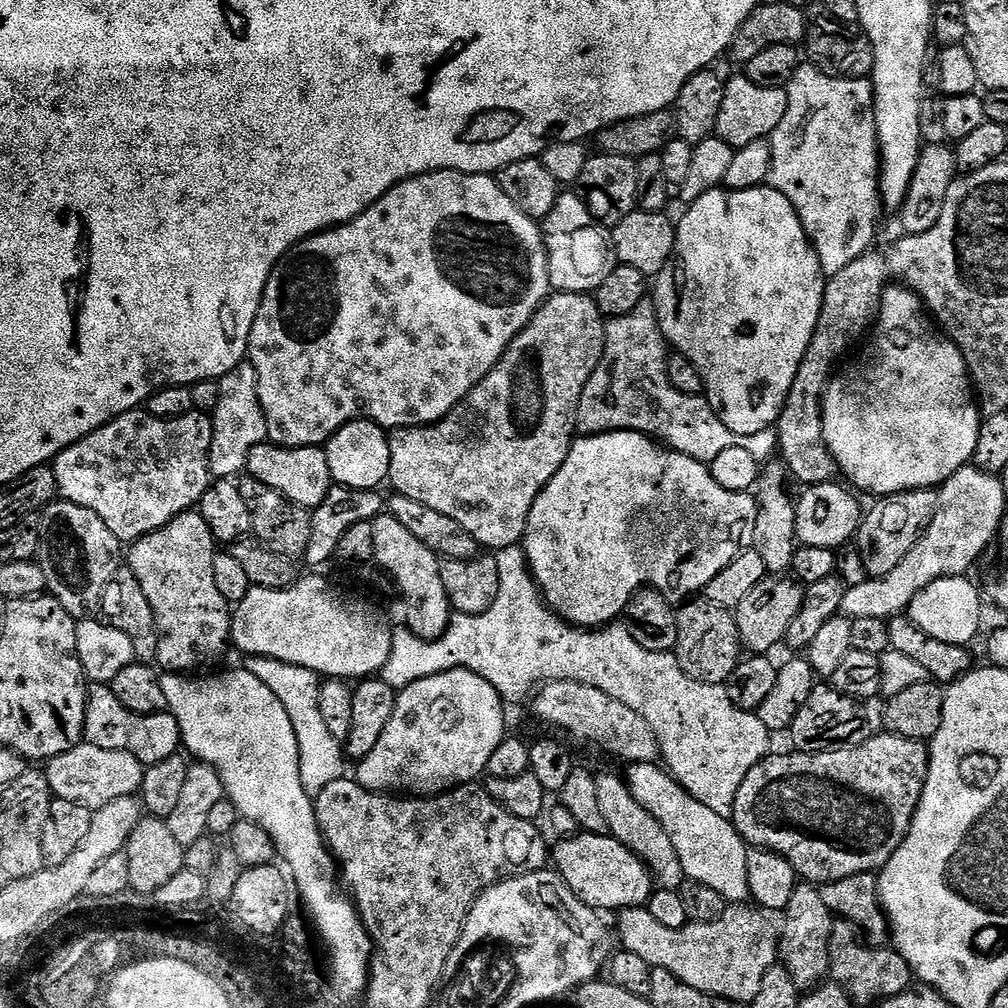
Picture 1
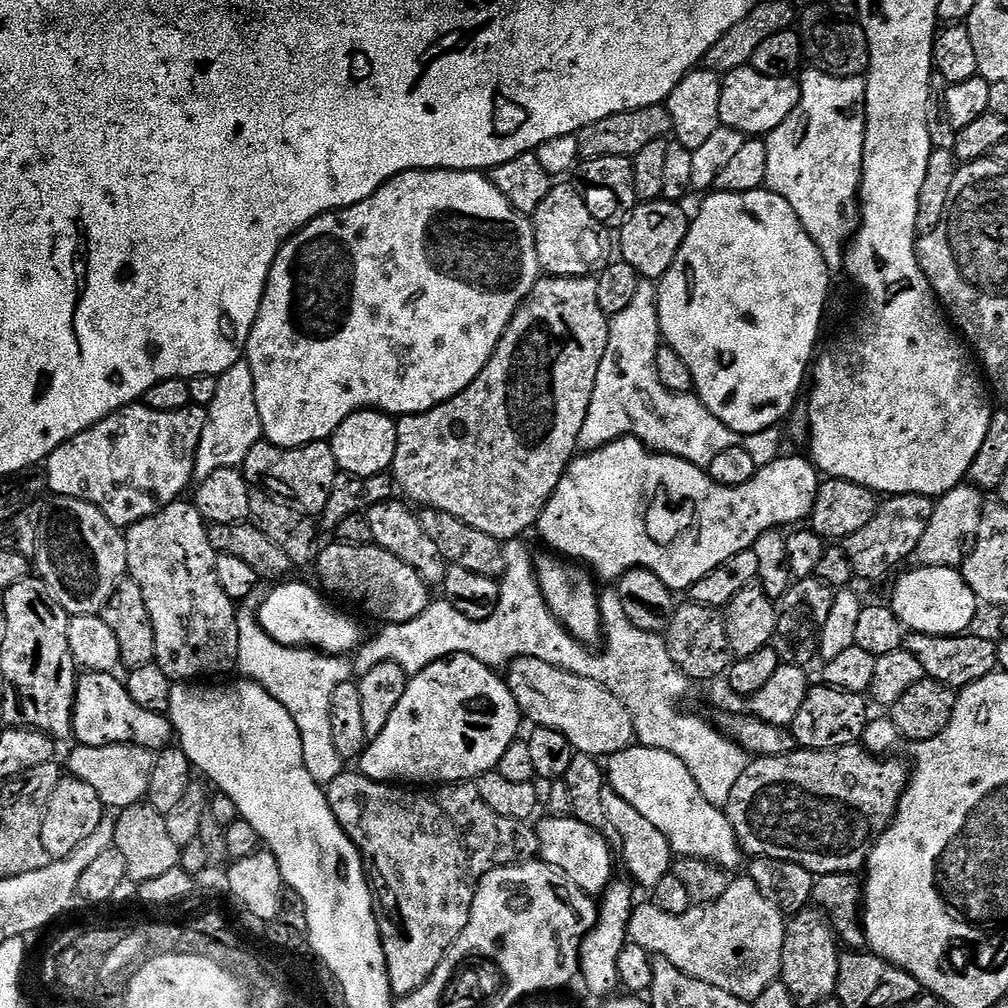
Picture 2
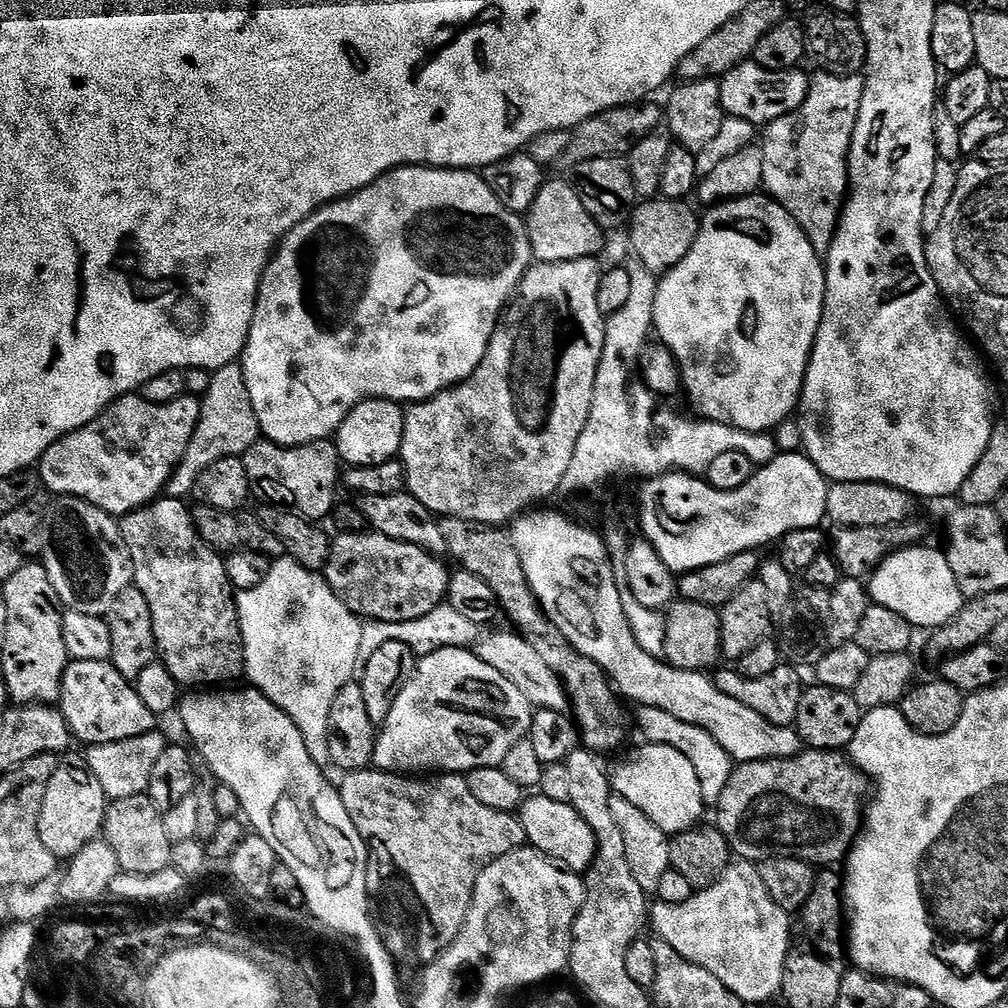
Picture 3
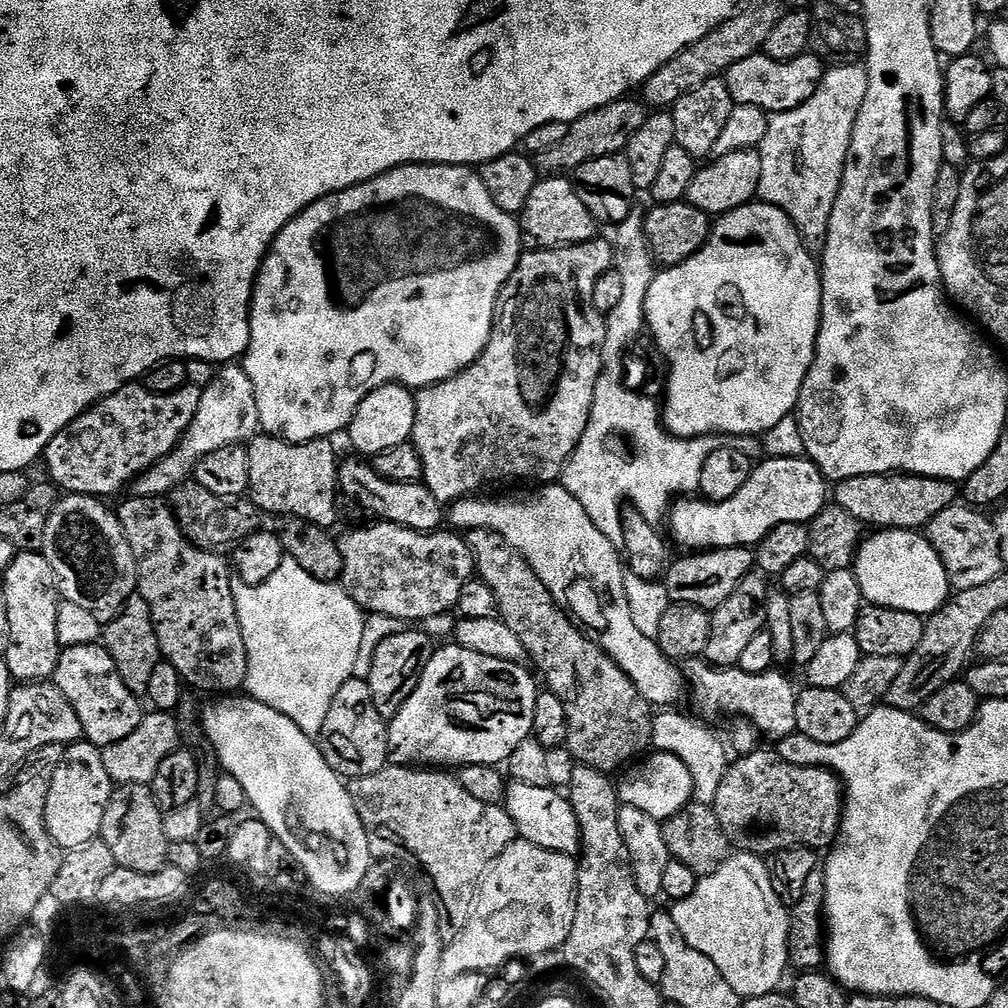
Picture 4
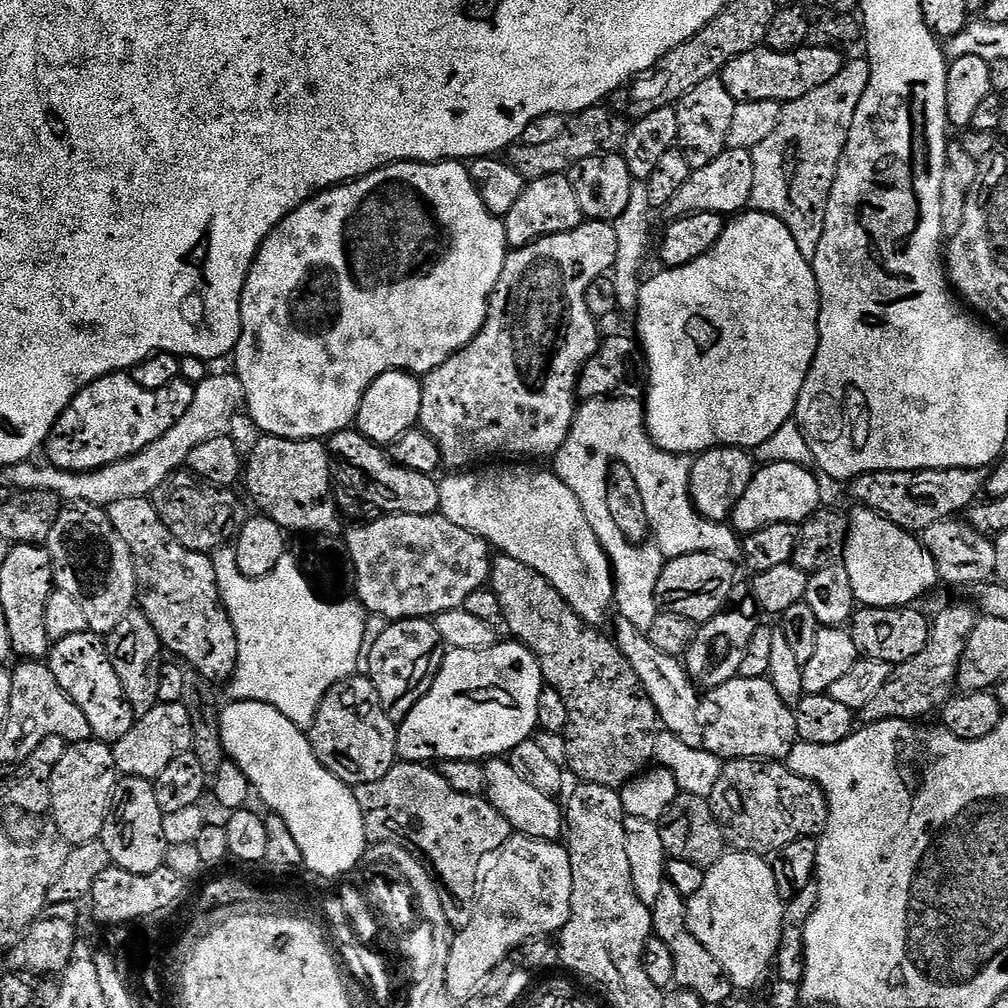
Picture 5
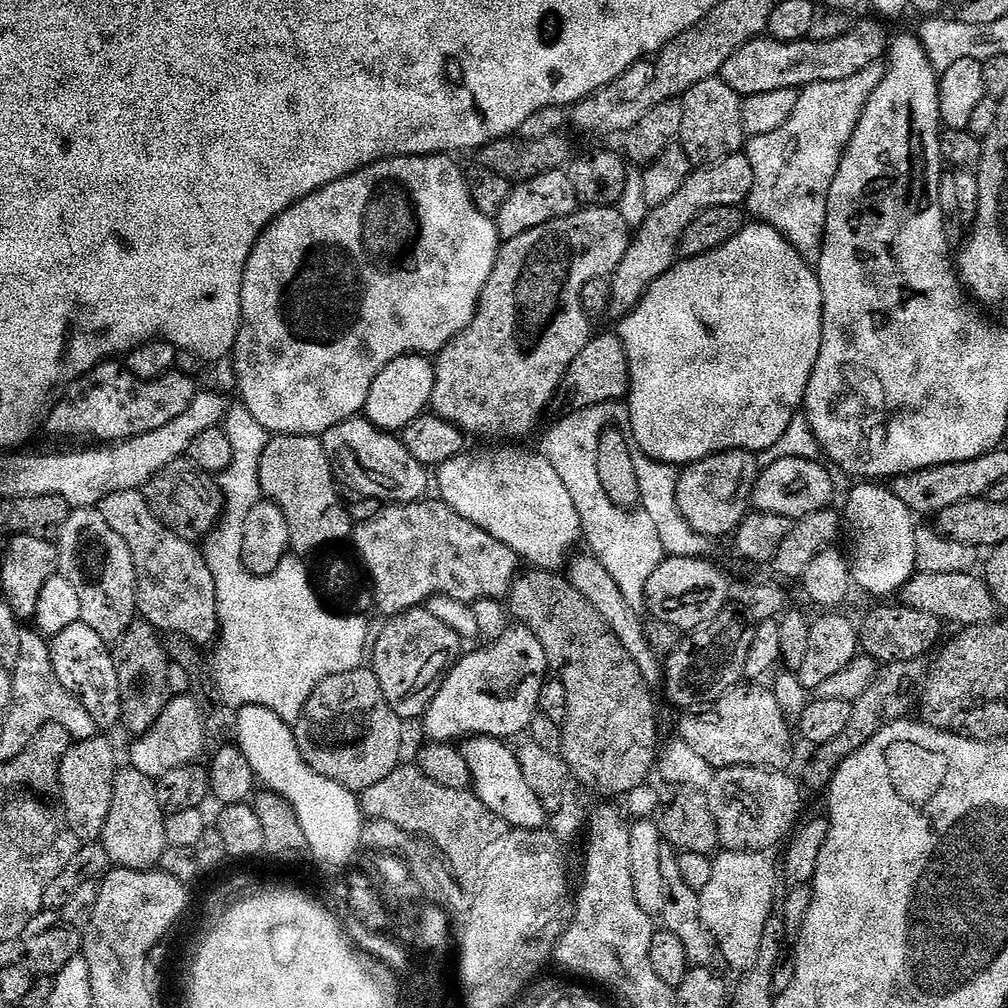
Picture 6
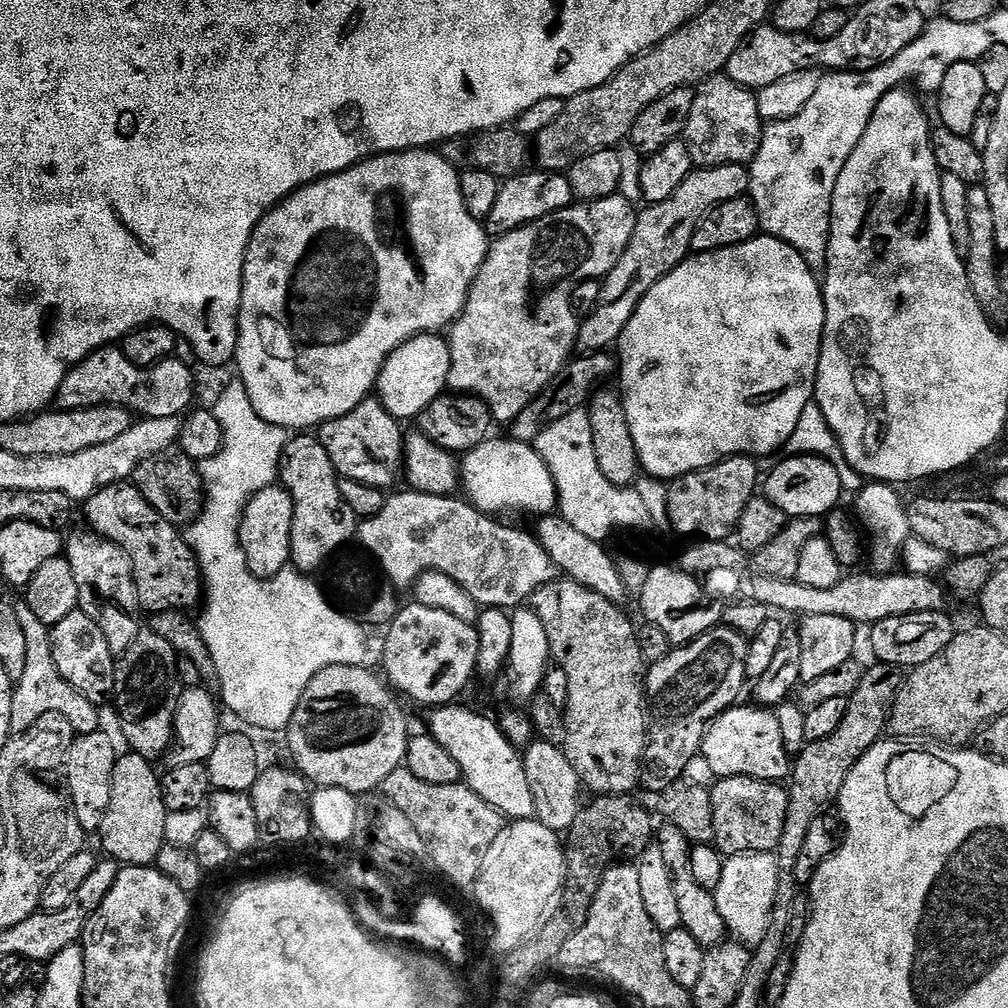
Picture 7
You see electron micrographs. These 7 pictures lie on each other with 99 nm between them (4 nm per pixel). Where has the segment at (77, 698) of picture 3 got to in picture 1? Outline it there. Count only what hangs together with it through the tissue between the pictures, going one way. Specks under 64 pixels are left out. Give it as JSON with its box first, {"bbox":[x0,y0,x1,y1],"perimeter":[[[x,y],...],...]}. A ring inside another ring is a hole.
{"bbox":[84,684,182,766],"perimeter":[[[92,684],[89,687],[84,740],[94,746],[102,746],[102,750],[122,750],[134,754],[134,758],[146,766],[177,755],[182,748],[180,727],[171,712],[165,710],[153,716],[134,714],[126,710],[118,698],[114,698],[114,690],[106,684]]]}

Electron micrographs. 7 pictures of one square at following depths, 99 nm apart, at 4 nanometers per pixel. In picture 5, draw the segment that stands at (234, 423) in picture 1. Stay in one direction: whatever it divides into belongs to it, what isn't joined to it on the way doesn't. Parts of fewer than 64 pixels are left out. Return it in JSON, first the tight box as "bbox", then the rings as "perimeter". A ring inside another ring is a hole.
{"bbox":[6,371,248,506],"perimeter":[[[231,371],[228,372],[222,373],[221,376],[209,374],[204,381],[196,385],[190,410],[186,410],[186,414],[182,414],[182,418],[178,418],[178,422],[174,422],[174,426],[170,426],[170,430],[166,430],[166,434],[162,434],[158,442],[150,442],[146,450],[93,472],[67,472],[47,462],[14,464],[6,472],[11,487],[22,492],[50,490],[58,494],[64,502],[101,506],[118,502],[118,498],[151,497],[152,493],[158,490],[158,486],[166,482],[166,478],[170,478],[187,465],[190,450],[195,450],[210,438],[225,435],[229,431],[228,427],[235,422],[236,415],[245,411],[248,403],[246,390],[240,377]]]}

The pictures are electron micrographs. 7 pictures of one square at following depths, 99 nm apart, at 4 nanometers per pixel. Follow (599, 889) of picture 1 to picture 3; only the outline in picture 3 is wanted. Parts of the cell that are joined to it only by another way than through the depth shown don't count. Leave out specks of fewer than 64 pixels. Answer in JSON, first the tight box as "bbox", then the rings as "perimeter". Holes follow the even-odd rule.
{"bbox":[518,794,596,874],"perimeter":[[[532,794],[525,799],[518,815],[524,828],[524,839],[531,847],[559,862],[569,872],[584,874],[591,868],[596,859],[596,839],[582,814],[578,814],[571,804],[554,802],[554,798],[546,798],[542,794]]]}

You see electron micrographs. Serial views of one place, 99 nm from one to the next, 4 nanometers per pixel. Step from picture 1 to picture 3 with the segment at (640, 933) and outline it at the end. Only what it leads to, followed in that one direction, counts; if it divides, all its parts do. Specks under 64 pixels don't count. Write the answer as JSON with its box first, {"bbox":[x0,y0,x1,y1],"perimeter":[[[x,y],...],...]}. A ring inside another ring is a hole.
{"bbox":[650,862,793,1005],"perimeter":[[[732,862],[705,888],[708,888],[705,892],[697,891],[693,894],[690,902],[653,903],[650,908],[650,928],[682,959],[710,970],[710,974],[714,974],[731,992],[738,994],[745,1005],[760,1004],[772,995],[777,995],[784,981],[786,958],[793,943],[792,924],[788,921],[791,920],[789,913],[784,912],[770,894],[763,871],[752,862]]]}

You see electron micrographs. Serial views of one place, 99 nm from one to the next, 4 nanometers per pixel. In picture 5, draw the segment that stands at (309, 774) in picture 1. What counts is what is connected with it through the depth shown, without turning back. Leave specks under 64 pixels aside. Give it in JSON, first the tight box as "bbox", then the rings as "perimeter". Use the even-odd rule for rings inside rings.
{"bbox":[211,547,369,730],"perimeter":[[[235,547],[217,548],[211,557],[214,574],[218,578],[220,601],[230,614],[230,622],[238,634],[238,662],[236,674],[230,681],[231,699],[269,704],[286,714],[286,718],[302,730],[311,728],[324,695],[340,680],[357,675],[359,668],[356,667],[359,664],[361,667],[366,652],[364,635],[368,632],[369,613],[355,599],[344,600],[341,604],[327,604],[319,600],[304,577],[306,572],[301,561],[297,557],[295,560],[292,554],[286,554],[274,571],[257,580],[242,574]]]}

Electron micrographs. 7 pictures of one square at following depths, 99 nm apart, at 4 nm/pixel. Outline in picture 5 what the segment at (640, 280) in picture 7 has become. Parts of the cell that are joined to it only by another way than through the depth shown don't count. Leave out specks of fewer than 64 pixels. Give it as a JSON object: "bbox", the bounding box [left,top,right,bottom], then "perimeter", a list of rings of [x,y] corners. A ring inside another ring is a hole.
{"bbox":[666,147,754,218],"perimeter":[[[727,147],[722,154],[718,154],[712,160],[705,160],[699,166],[693,167],[690,178],[686,178],[682,190],[678,190],[678,194],[674,194],[674,198],[668,203],[666,212],[672,218],[686,216],[690,212],[716,212],[719,216],[728,218],[733,214],[743,213],[751,205],[753,194],[754,158],[751,151],[746,148]]]}

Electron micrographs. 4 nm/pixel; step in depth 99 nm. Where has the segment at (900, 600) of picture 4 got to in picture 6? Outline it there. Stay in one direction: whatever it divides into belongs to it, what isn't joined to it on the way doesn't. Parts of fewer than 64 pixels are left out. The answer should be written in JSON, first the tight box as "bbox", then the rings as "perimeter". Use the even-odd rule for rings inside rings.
{"bbox":[842,482,918,596],"perimeter":[[[856,482],[848,492],[848,501],[842,507],[842,520],[846,532],[852,535],[852,578],[857,589],[872,596],[899,593],[906,582],[915,576],[916,547],[914,538],[918,527],[914,513],[880,482]]]}

